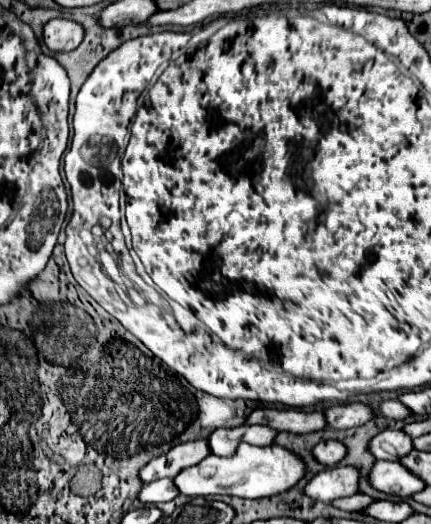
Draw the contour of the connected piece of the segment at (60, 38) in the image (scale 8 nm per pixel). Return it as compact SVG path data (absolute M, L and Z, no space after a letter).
M49 20L45 24L45 44L53 52L75 50L85 36L85 28L73 20Z

